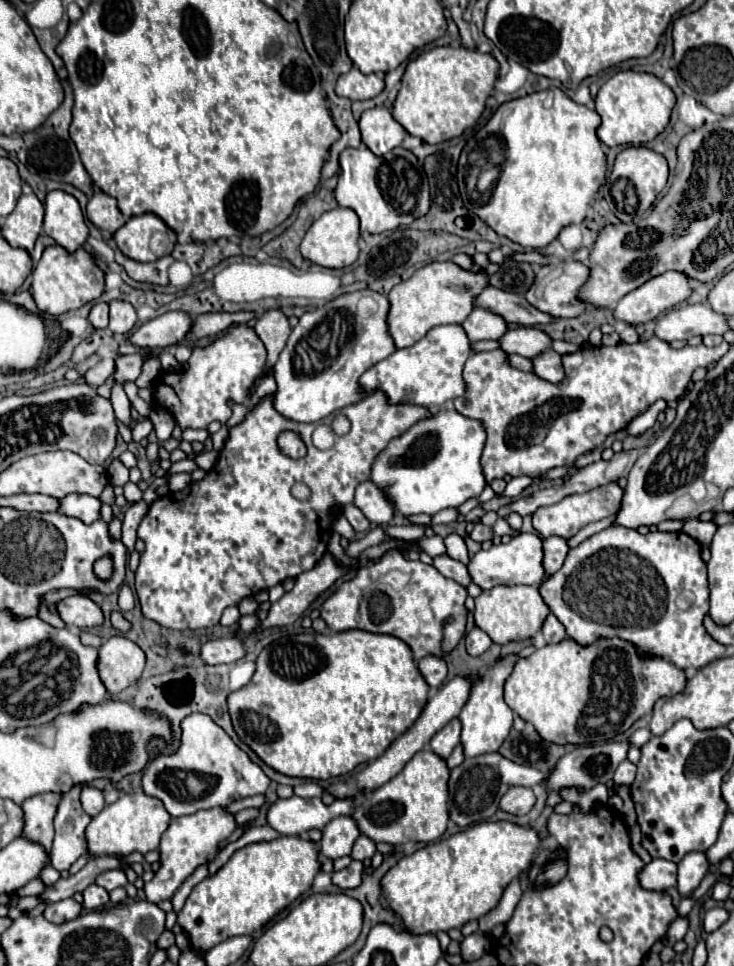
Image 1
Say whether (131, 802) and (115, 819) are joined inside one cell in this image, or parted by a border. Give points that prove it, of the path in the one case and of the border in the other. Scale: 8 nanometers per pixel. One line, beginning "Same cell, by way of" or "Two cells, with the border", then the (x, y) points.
Same cell, by way of (124, 811)

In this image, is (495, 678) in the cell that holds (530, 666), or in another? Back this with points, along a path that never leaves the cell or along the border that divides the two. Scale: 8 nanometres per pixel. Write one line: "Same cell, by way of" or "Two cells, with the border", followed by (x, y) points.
Two cells, with the border (515, 714), (508, 707), (504, 699), (504, 685), (512, 674), (518, 659), (532, 655), (536, 648), (538, 648), (538, 645)

